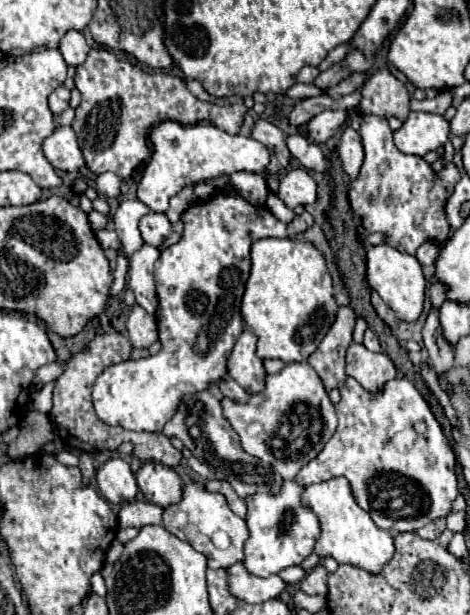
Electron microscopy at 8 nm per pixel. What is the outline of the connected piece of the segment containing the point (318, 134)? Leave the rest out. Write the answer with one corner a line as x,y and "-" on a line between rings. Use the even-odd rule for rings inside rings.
330,110
330,112
320,112
306,124
306,138
324,144
348,118
348,110

